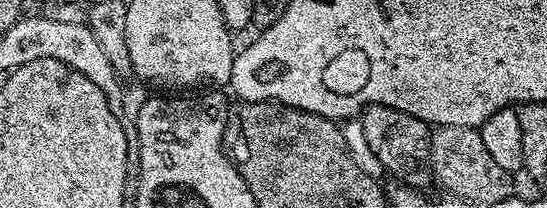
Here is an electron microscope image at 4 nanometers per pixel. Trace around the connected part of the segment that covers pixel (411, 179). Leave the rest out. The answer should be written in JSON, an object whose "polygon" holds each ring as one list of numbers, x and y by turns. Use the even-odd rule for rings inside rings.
{"polygon":[[367,106,361,111,363,133,371,152,379,156,379,164,386,175,394,174,398,183,413,186,422,192,434,185,433,169,431,168,430,123,419,120,407,112,399,112,399,108,390,106]]}

